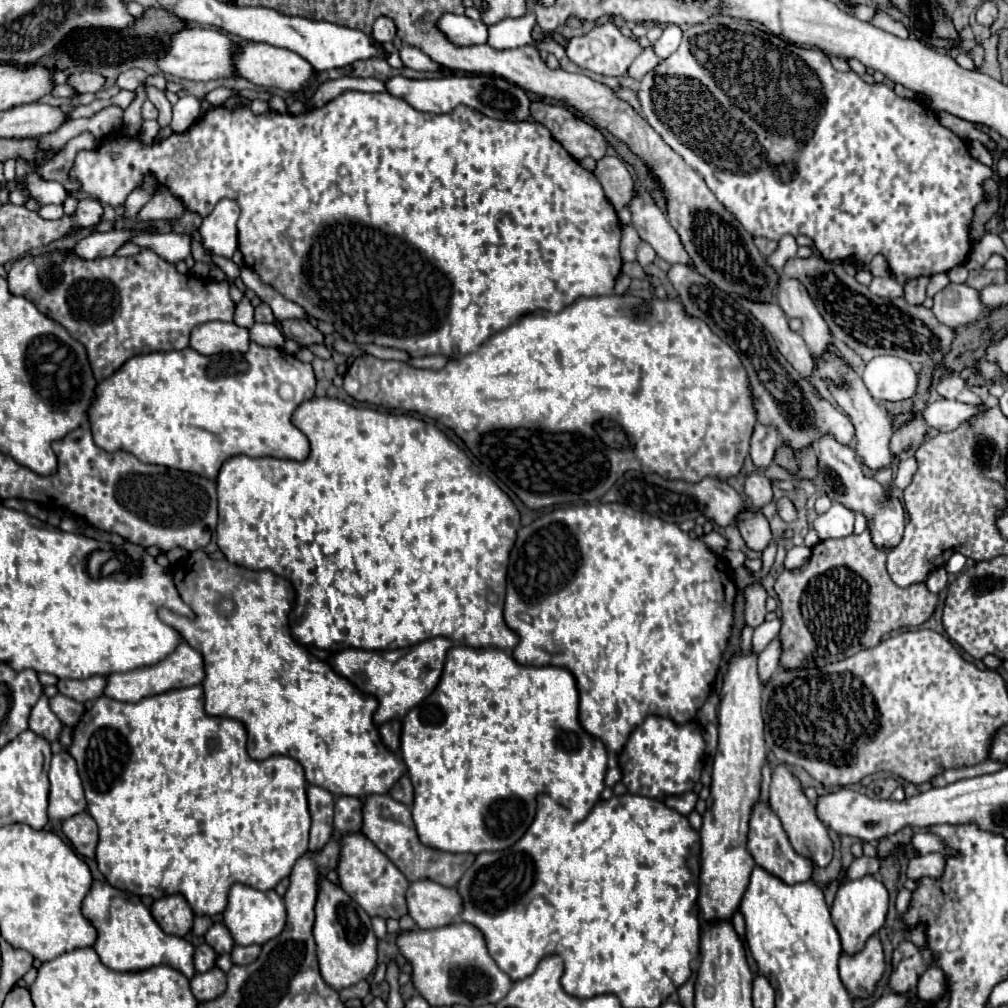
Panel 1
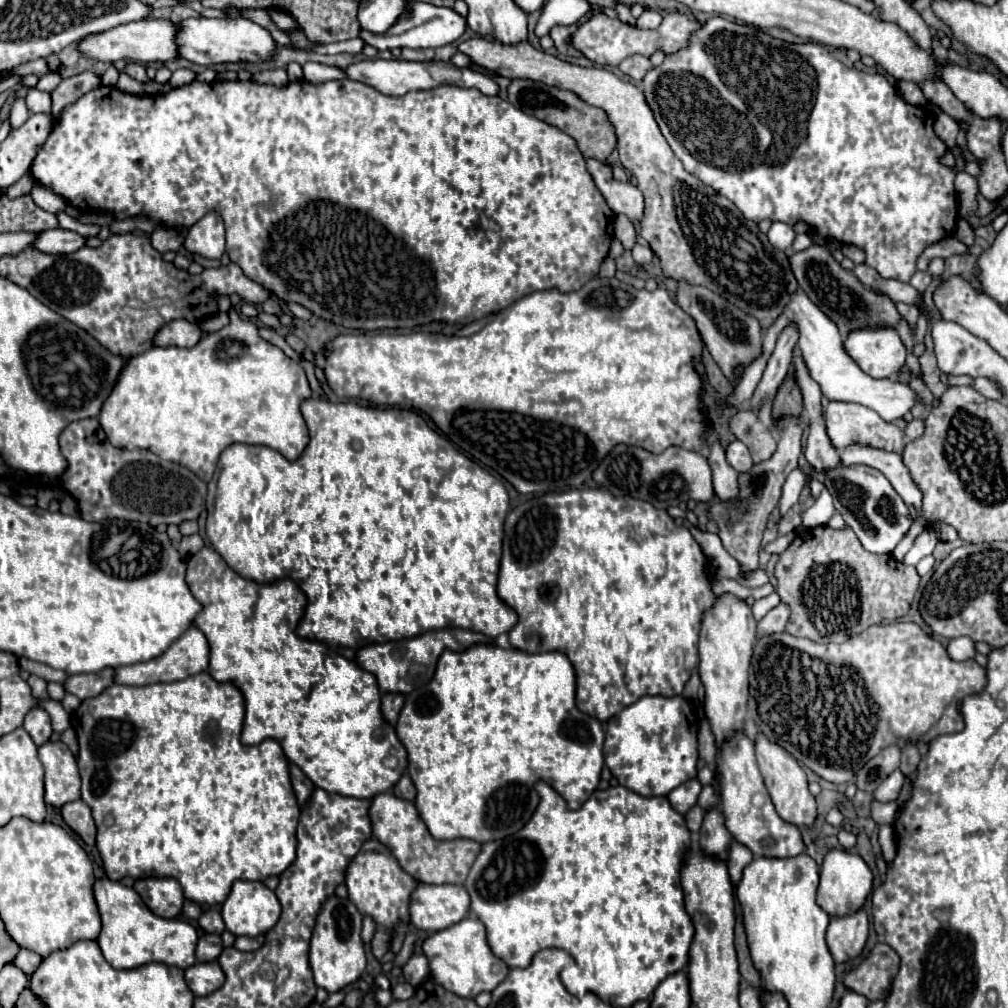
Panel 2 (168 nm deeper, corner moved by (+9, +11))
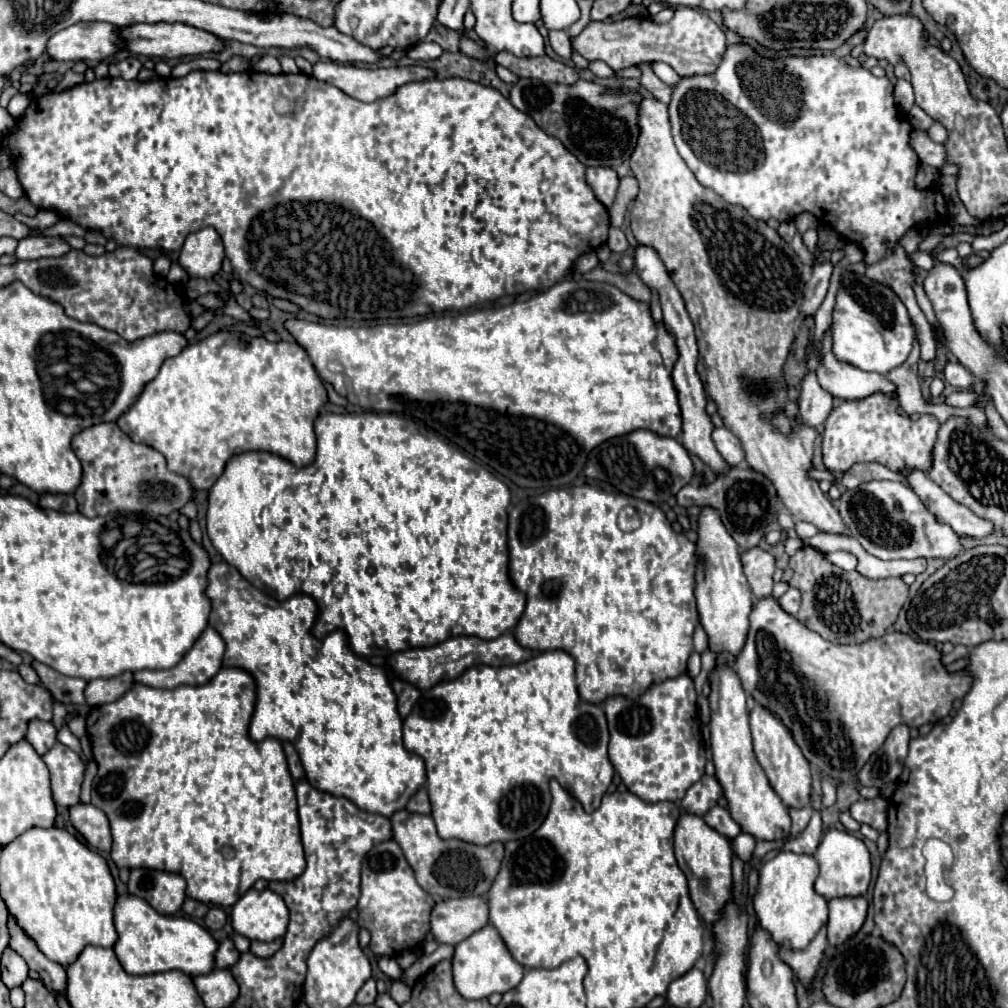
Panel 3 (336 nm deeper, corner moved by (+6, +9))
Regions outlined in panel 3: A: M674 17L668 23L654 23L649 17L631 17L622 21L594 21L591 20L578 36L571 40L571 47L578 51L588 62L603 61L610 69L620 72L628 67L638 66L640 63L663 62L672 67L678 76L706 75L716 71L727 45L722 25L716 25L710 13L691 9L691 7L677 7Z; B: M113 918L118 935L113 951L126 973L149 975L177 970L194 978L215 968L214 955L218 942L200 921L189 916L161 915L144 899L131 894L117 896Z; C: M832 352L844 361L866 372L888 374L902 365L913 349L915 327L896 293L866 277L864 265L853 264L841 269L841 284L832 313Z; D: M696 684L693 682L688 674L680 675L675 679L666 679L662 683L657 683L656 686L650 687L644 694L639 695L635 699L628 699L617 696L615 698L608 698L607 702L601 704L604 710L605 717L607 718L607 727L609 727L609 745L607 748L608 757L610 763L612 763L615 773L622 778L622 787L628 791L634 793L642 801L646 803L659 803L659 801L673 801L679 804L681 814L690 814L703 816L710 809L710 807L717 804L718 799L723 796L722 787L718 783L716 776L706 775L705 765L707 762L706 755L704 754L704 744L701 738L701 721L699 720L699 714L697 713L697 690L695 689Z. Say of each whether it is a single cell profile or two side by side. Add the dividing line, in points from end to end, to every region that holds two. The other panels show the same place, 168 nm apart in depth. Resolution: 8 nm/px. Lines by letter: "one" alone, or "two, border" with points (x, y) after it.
A: one
B: one
C: one
D: two, border (704, 773), (686, 790), (678, 803)

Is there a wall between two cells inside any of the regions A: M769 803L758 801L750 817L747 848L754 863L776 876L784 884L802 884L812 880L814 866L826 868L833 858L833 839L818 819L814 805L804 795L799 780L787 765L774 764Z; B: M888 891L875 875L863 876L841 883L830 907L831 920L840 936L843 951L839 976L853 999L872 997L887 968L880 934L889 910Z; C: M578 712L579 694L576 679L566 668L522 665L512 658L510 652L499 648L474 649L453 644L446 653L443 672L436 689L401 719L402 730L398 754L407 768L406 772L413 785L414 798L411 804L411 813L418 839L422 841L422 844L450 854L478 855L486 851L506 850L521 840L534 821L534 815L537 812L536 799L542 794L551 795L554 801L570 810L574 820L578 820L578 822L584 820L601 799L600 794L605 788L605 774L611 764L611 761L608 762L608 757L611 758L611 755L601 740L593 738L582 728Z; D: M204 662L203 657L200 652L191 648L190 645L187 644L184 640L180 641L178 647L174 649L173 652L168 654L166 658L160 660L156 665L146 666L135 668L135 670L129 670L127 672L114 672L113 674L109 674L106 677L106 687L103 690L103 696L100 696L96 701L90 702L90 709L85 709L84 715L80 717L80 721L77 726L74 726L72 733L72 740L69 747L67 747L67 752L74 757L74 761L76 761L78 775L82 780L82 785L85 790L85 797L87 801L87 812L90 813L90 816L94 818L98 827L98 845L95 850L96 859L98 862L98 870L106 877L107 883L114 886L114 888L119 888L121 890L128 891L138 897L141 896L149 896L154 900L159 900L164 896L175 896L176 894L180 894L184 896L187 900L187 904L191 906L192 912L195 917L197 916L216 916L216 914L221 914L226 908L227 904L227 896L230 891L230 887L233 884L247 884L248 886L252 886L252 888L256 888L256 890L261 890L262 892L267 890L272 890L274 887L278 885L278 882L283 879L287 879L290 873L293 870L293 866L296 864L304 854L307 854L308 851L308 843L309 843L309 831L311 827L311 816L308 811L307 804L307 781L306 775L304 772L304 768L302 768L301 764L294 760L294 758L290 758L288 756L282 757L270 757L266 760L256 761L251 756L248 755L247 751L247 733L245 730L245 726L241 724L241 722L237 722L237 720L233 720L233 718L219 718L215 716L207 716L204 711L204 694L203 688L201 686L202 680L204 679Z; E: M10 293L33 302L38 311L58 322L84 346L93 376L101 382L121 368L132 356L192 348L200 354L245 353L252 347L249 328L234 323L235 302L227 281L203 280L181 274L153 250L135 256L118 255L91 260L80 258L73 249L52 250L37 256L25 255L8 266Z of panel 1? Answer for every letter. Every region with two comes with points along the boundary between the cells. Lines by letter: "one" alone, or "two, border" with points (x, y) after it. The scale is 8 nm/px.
A: two, border (769, 803), (768, 805), (787, 835), (789, 844), (800, 855), (807, 857), (815, 865)
B: two, border (879, 935), (872, 935), (859, 951), (851, 955), (843, 953)
C: one
D: two, border (200, 684), (168, 689), (134, 702), (103, 696)
E: two, border (232, 321), (210, 320), (200, 323), (190, 332), (190, 346)

